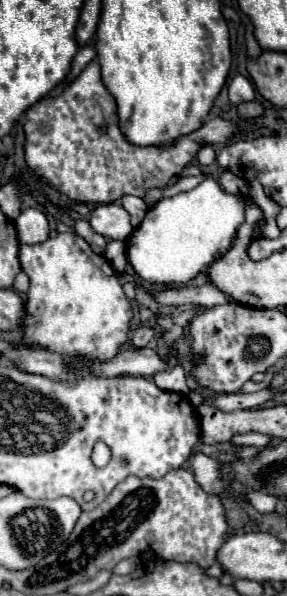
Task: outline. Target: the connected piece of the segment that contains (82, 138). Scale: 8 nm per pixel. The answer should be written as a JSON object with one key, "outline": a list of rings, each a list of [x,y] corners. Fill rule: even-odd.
{"outline":[[[92,60],[60,94],[52,94],[28,110],[24,124],[26,162],[68,198],[84,204],[110,204],[124,194],[144,196],[152,188],[164,188],[204,144],[222,144],[234,130],[234,124],[212,118],[170,146],[134,146],[120,130],[116,100],[102,84],[100,64]]]}

